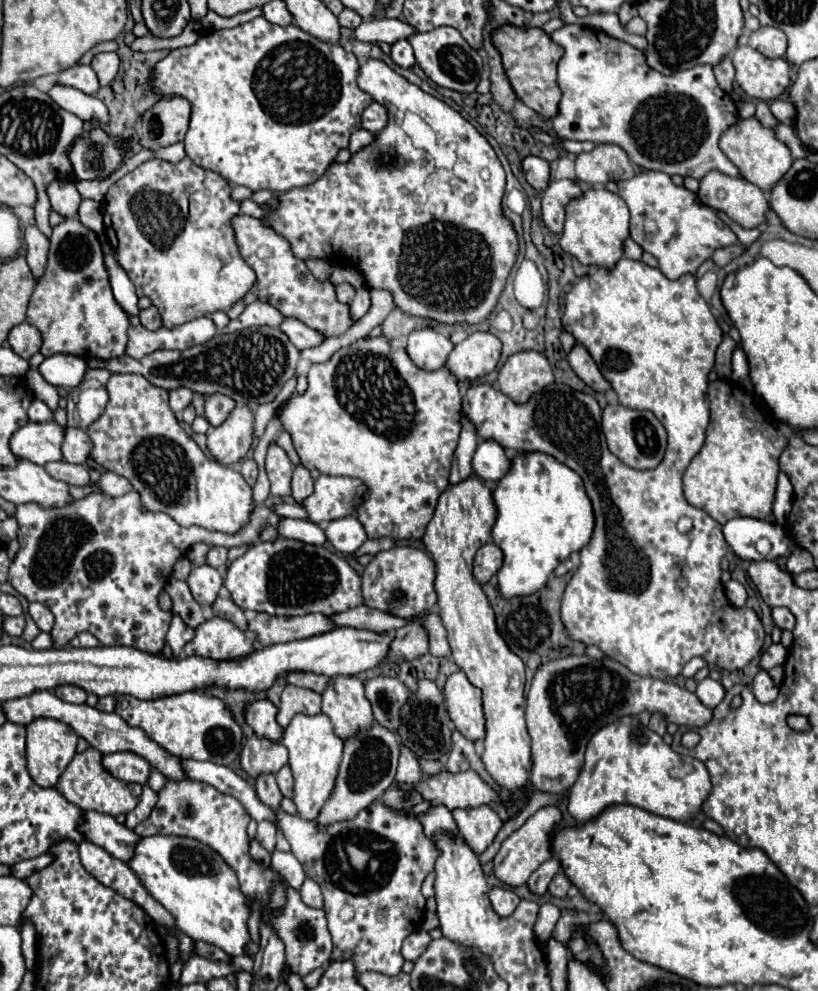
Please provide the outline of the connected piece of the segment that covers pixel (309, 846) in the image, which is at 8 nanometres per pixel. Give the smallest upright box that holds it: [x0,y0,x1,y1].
[182,759,438,973]

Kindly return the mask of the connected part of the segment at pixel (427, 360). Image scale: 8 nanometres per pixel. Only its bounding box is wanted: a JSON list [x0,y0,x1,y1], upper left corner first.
[406,327,454,371]

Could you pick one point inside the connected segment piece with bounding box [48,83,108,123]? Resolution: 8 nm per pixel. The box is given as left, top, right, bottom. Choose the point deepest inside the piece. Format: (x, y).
(89, 108)

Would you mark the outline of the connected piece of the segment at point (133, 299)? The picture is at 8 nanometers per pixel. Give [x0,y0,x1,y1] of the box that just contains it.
[102,239,138,313]

